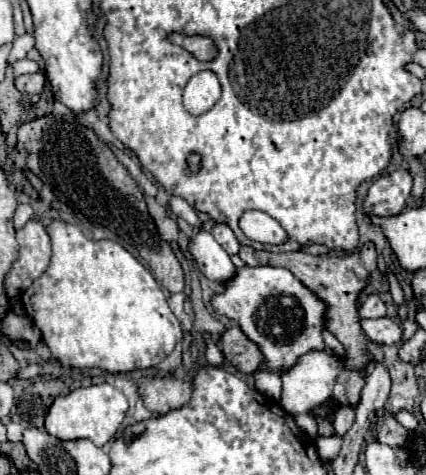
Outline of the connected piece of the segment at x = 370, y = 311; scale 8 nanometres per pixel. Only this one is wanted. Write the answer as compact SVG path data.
M369 295L365 303L359 307L359 317L385 317L385 303L379 299L379 295Z

